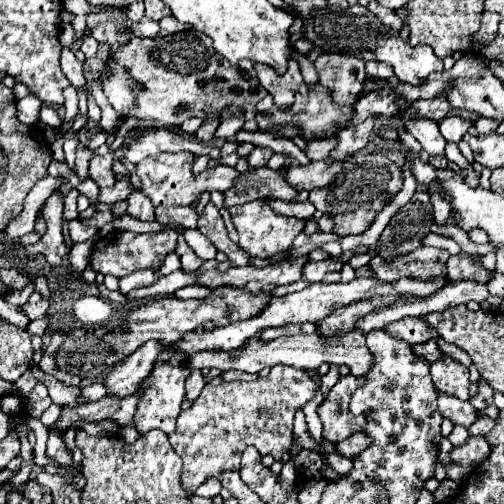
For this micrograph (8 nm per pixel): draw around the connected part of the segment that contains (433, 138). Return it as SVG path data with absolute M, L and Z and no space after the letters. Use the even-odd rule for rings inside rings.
M412 118L412 120L406 120L406 130L422 144L422 148L430 154L430 156L444 156L444 146L446 146L446 140L444 136L440 134L438 130L438 124L434 120L428 120L428 118Z

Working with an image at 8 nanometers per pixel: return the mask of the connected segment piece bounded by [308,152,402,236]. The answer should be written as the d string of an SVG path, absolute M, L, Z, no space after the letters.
M356 152L356 156L348 158L342 164L340 174L334 176L334 180L324 186L310 192L310 202L316 210L330 216L334 220L334 234L346 236L346 234L362 234L378 216L378 212L384 208L384 200L388 196L394 196L402 188L402 170L394 162L386 160L382 154L368 154L368 152Z

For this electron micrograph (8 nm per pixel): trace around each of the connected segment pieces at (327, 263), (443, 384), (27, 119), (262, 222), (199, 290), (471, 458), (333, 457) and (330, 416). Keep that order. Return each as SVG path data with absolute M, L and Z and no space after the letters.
M320 260L320 262L306 262L304 264L304 270L302 270L302 276L308 280L308 282L320 282L324 278L324 274L328 272L334 272L334 270L340 270L342 268L342 262L340 260Z
M444 356L444 360L434 362L430 372L438 392L460 400L468 400L468 388L470 388L468 368L464 368L458 360Z
M28 94L22 100L16 102L18 106L18 120L26 126L36 126L40 124L40 108L42 108L42 100L36 94Z
M254 200L254 202L242 204L240 208L230 208L230 218L240 236L238 246L244 248L244 252L250 252L250 256L258 256L258 258L270 258L270 256L278 254L280 250L286 250L288 246L292 246L292 240L306 226L304 220L288 218L288 216L274 212L266 200Z
M194 284L194 286L184 286L184 288L180 288L180 290L174 292L174 296L176 296L176 298L182 298L182 300L196 298L196 296L206 296L206 294L208 294L208 290L206 290L204 286L198 286L198 284Z
M470 436L466 442L452 450L452 460L466 468L474 468L480 460L488 458L490 444L482 436Z
M336 453L324 455L324 461L329 467L341 475L348 473L353 466L353 462L350 459L342 457Z
M352 374L342 376L330 390L328 398L318 406L318 416L324 426L324 440L346 440L352 432L358 432L364 426L364 416L352 416L352 412L348 412L348 400L352 392L360 388L360 382L364 380Z

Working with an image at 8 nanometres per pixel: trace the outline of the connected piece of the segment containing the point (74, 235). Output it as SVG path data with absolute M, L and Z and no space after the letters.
M72 220L68 224L68 234L70 234L70 242L84 242L84 240L92 240L96 236L96 228L84 226L80 220Z

